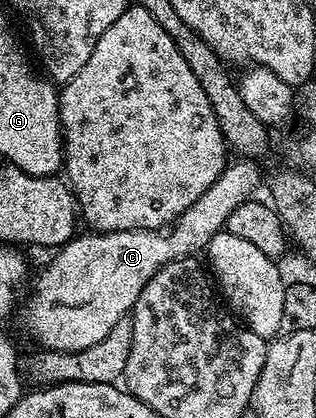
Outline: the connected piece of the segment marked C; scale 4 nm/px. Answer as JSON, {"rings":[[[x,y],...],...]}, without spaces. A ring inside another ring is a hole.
{"rings":[[[242,158],[239,164],[231,163],[222,171],[216,180],[196,200],[196,202],[178,216],[168,230],[139,230],[137,232],[99,232],[90,236],[75,235],[74,239],[63,244],[53,253],[54,256],[46,264],[46,269],[38,276],[34,289],[29,292],[21,309],[22,320],[31,334],[41,343],[43,349],[56,352],[74,352],[84,350],[102,341],[120,322],[120,318],[131,315],[136,298],[140,298],[140,290],[148,286],[148,278],[156,274],[168,262],[193,257],[201,253],[212,242],[216,233],[223,231],[228,214],[236,210],[245,200],[251,199],[258,188],[258,168],[253,159]]]}

